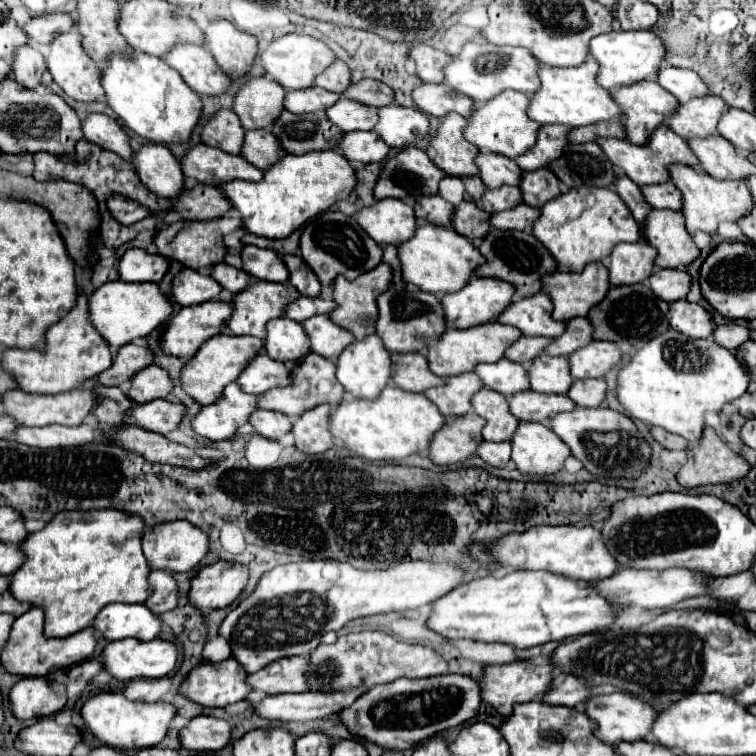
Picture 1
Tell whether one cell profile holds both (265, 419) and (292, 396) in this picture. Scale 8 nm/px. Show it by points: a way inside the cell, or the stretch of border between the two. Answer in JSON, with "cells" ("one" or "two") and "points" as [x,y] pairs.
{"cells":"two","points":[[259,409],[283,412],[284,414],[291,416],[294,420]]}

